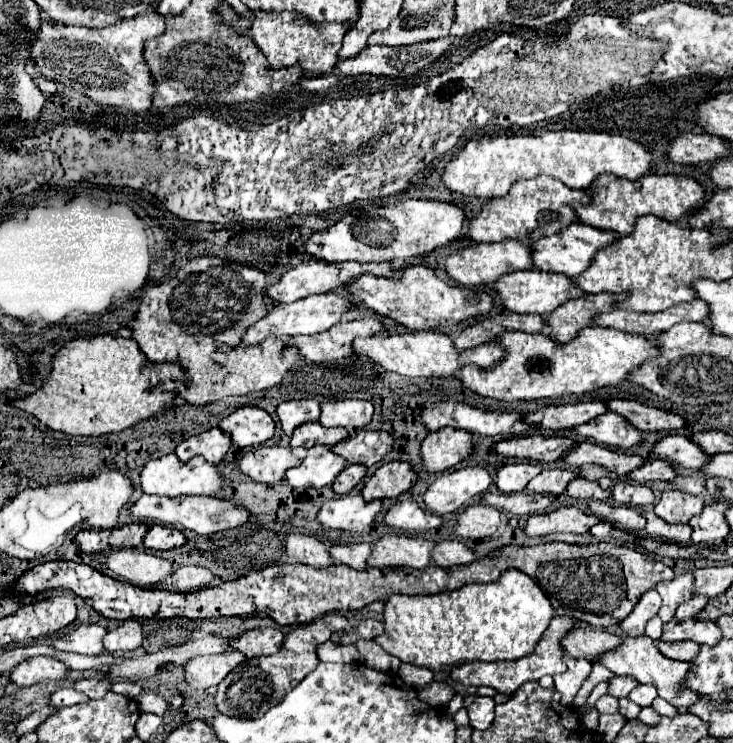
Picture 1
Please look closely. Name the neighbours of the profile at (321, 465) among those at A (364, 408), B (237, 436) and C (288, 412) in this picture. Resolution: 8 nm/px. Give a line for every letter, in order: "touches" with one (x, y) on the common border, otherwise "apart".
A: apart
B: apart
C: apart

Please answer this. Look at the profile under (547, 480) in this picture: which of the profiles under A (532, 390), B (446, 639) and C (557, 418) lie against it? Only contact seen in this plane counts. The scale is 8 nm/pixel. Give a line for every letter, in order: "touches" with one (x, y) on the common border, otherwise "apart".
A: apart
B: apart
C: apart

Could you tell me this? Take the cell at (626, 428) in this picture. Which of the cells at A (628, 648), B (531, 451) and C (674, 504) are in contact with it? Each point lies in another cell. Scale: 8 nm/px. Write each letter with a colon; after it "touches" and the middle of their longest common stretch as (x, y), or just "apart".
A: apart
B: touches (569, 437)
C: apart

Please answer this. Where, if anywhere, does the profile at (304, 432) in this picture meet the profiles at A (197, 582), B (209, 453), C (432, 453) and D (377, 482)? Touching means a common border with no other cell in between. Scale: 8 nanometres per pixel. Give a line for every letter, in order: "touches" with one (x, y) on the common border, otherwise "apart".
A: apart
B: apart
C: apart
D: apart

